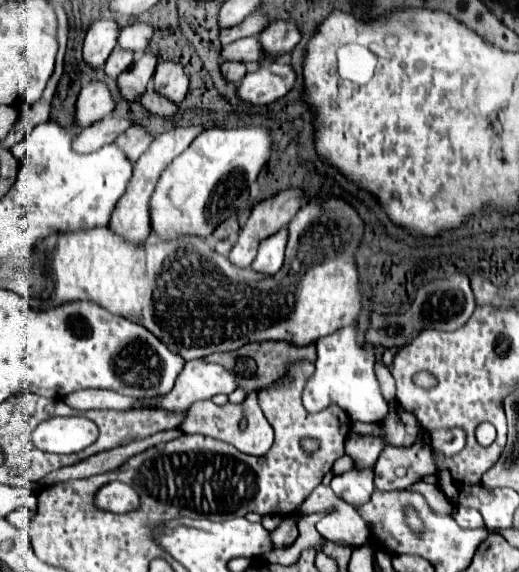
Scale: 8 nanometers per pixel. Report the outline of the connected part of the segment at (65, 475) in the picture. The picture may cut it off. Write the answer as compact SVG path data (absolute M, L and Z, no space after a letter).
M148 438L146 440L136 440L130 442L126 446L118 446L100 454L94 454L78 464L60 468L56 472L50 472L48 476L44 476L38 484L44 486L52 486L52 484L60 484L60 482L70 482L70 480L82 480L82 478L90 478L90 476L98 476L98 474L106 474L112 472L116 468L120 468L128 458L132 458L134 454L140 454L148 448Z

